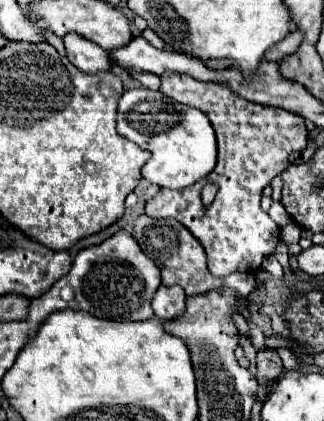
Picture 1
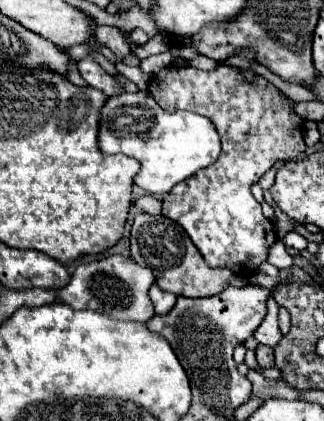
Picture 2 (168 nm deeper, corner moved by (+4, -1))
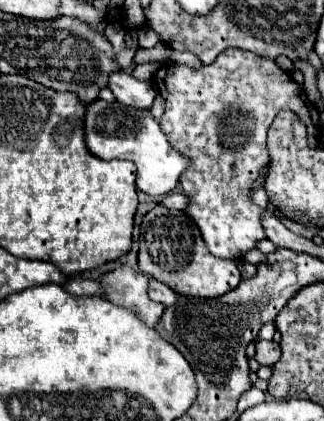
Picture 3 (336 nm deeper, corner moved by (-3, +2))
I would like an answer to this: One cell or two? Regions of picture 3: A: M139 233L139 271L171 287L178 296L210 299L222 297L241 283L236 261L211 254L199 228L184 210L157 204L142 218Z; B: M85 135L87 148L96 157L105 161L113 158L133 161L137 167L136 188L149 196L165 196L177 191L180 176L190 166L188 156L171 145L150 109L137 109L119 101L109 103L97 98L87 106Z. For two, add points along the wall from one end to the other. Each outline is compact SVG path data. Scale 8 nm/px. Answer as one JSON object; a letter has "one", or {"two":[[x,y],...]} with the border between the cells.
{"A":"one","B":"one"}

